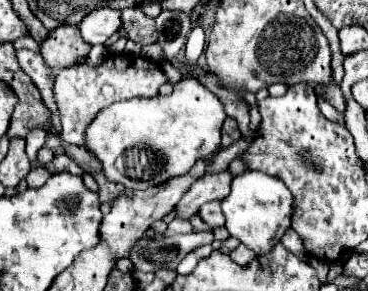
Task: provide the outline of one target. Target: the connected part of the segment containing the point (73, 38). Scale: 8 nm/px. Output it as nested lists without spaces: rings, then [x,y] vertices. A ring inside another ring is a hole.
[[[57,27],[41,45],[41,55],[51,69],[65,69],[79,63],[79,59],[89,55],[91,45],[87,45],[77,27]]]

